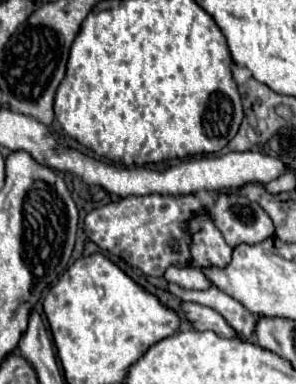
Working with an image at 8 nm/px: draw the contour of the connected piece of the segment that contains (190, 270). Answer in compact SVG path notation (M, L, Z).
M171 265L165 271L165 279L169 283L177 283L183 289L207 289L207 287L211 287L207 277L203 277L203 273L195 267L173 267Z

